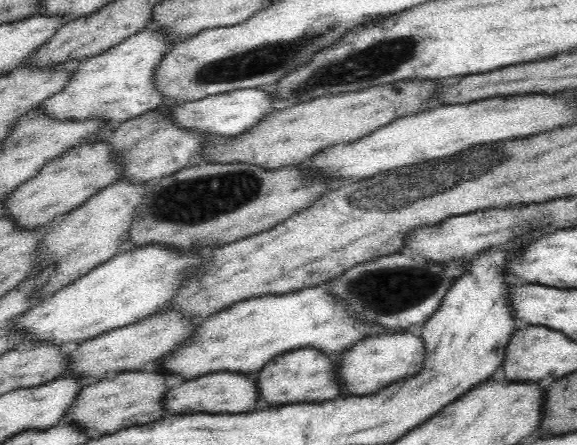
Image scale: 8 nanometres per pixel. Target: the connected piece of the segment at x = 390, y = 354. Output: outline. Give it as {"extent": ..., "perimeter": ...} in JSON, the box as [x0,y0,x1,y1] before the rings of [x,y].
{"extent":[340,332,425,395],"perimeter":[[[389,332],[365,338],[340,353],[341,376],[345,395],[368,395],[383,390],[405,378],[411,378],[423,370],[425,341],[421,336],[408,332]]]}

